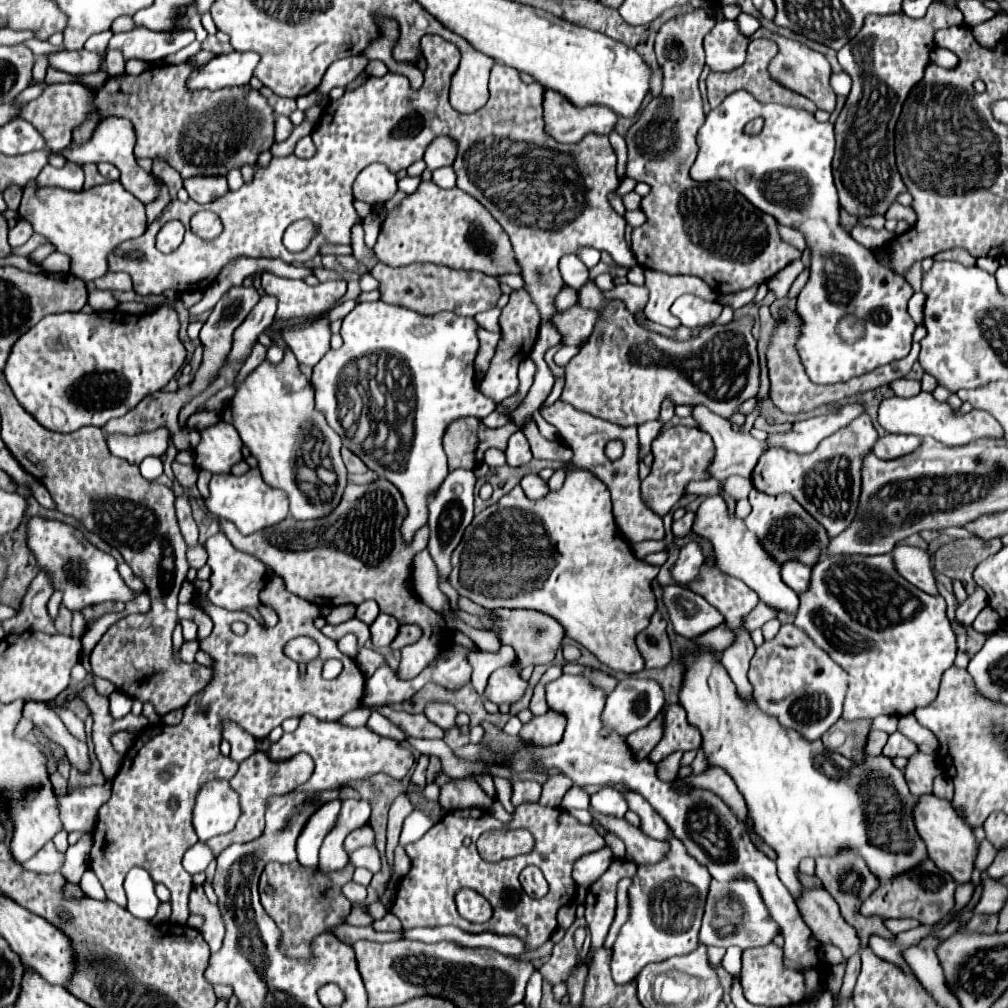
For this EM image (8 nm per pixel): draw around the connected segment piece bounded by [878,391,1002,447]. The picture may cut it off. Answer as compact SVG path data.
M920 391L918 395L910 397L910 399L902 399L902 397L888 397L882 401L880 411L878 411L878 423L888 431L888 433L904 433L904 435L918 435L918 437L934 437L936 441L944 443L944 445L966 445L970 441L976 441L980 437L994 437L994 439L1002 439L1002 431L1000 431L1000 423L996 423L988 413L972 409L966 415L954 417L952 409L948 403L940 403L932 397L932 393L924 393Z

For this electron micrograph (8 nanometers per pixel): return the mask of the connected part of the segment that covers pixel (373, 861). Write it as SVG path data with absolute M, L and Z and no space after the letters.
M374 845L370 847L360 847L350 855L350 861L354 867L366 867L368 871L380 871L380 853Z

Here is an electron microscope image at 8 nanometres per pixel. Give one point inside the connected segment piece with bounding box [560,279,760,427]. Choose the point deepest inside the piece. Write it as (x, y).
(719, 368)

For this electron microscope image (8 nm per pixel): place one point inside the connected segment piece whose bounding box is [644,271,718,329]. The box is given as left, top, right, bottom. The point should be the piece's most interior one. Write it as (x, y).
(664, 289)

